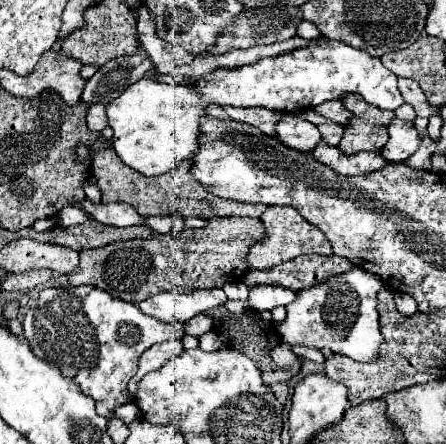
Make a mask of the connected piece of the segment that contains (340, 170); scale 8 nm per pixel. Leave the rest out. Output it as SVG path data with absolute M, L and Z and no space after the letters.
M323 140L313 148L311 158L319 160L321 164L333 168L337 174L343 174L343 176L371 174L375 170L381 170L387 162L379 152L359 152L359 154L347 156L347 154L339 152L339 148L333 148L333 146L325 144Z

